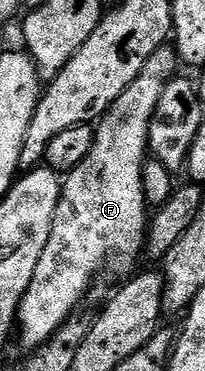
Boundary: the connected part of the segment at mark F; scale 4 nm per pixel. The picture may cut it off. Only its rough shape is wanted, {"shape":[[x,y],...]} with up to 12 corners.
{"shape":[[159,46],[63,179],[20,301],[25,351],[108,265],[137,269],[148,133],[177,73]]}

